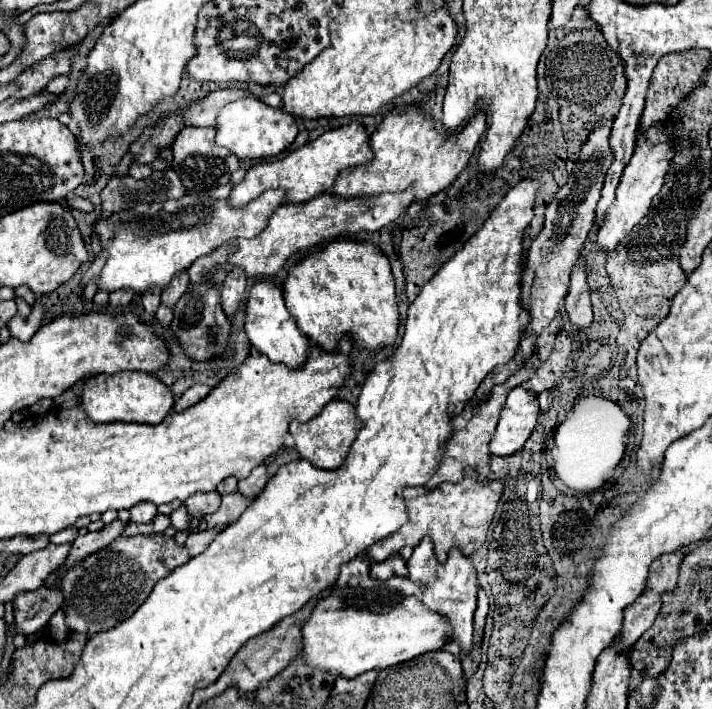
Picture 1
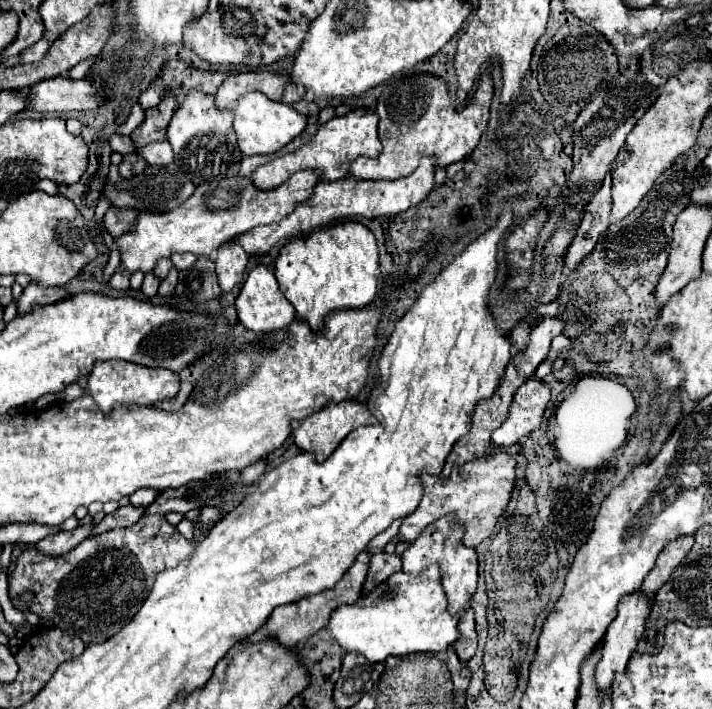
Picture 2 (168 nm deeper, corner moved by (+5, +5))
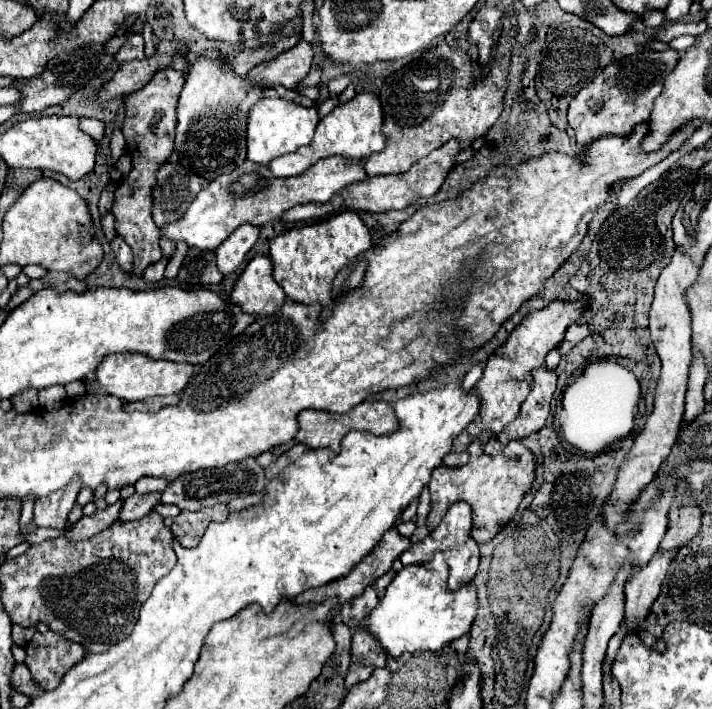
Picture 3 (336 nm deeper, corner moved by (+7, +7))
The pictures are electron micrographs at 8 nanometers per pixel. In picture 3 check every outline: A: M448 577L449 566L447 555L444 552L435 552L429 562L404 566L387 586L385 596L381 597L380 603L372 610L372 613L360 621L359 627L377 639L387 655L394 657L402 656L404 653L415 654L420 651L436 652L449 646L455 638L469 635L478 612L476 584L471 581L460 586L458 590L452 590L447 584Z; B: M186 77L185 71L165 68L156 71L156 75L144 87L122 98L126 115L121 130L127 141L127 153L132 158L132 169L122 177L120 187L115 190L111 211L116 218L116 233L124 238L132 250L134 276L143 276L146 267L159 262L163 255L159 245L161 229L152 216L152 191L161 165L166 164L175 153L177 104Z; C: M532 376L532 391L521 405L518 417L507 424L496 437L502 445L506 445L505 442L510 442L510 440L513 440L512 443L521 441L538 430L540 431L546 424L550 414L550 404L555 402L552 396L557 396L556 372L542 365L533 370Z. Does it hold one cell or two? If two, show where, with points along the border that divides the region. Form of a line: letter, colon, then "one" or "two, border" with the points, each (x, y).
A: one
B: one
C: one

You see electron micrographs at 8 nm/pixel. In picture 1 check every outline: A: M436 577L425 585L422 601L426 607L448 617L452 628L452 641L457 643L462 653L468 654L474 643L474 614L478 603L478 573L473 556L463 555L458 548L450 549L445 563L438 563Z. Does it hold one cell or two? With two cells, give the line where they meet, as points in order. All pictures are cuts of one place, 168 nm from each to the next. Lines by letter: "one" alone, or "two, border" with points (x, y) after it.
A: one

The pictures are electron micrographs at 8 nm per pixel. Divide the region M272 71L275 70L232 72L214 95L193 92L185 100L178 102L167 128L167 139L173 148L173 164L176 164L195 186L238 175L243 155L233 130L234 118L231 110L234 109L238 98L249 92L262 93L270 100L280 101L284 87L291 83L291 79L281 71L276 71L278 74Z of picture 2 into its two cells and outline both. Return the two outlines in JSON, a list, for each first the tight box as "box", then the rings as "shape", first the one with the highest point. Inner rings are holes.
[{"box":[213,69,291,111],"shape":[[[266,69],[252,72],[237,73],[232,72],[231,76],[224,79],[218,87],[218,91],[213,95],[214,105],[222,111],[234,109],[239,97],[258,92],[265,94],[270,100],[280,101],[284,87],[291,83],[288,74],[274,69]]]},{"box":[167,92,243,186],"shape":[[[193,92],[178,102],[167,128],[167,139],[173,148],[173,164],[195,186],[238,175],[243,155],[238,148],[233,121],[232,111],[222,111],[215,107],[213,95]]]}]

